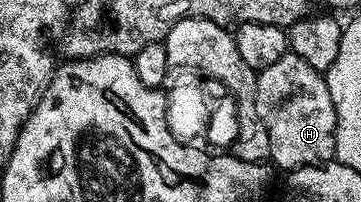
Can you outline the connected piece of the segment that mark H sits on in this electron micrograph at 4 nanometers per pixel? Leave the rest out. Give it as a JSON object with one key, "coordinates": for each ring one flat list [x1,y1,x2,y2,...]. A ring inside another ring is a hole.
{"coordinates":[[292,52,279,56,279,60,271,64,271,68,258,73,253,99,257,118,269,137,269,158,281,169,281,172,297,170,300,166,319,166,334,157,337,131,335,104,331,104,331,92,327,92,324,73,311,68,307,60,295,56]]}

